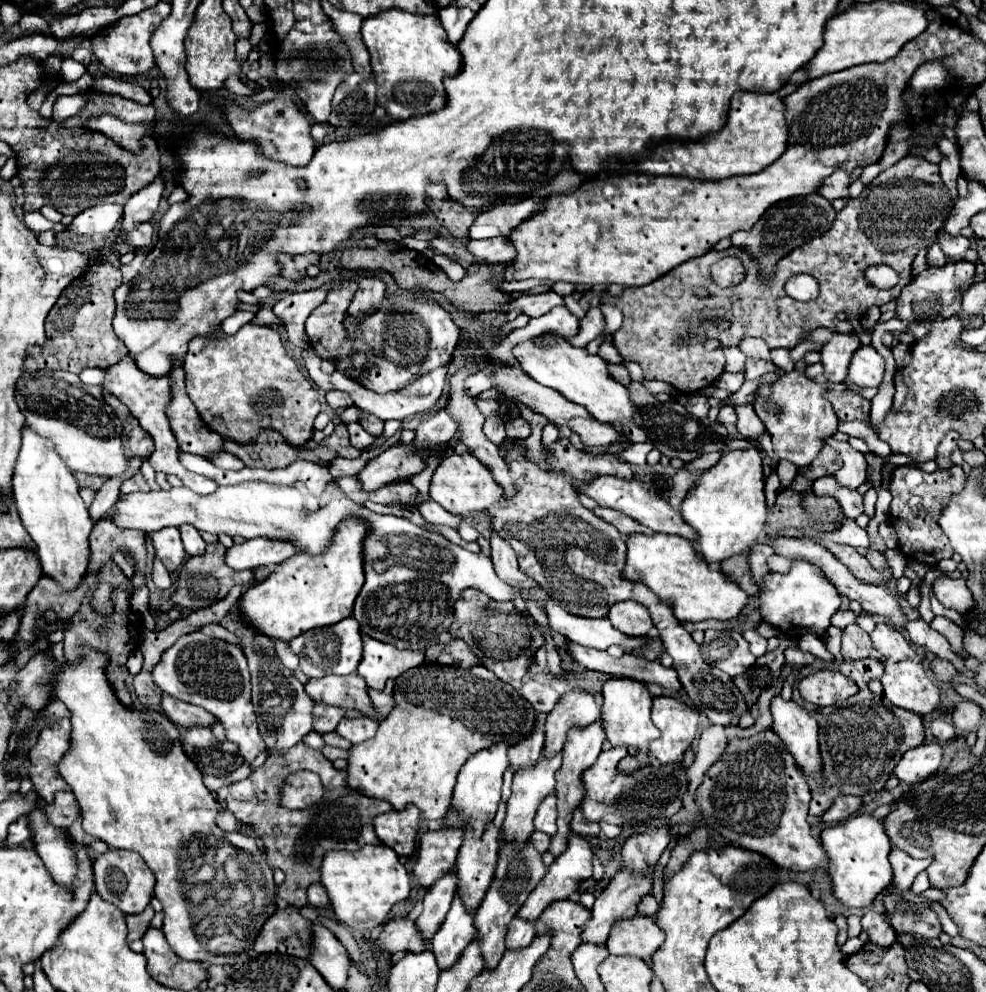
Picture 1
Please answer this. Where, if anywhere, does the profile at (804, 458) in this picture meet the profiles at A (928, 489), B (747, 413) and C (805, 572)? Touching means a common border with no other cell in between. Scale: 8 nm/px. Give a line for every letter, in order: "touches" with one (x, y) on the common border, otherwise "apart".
A: apart
B: touches (758, 417)
C: apart

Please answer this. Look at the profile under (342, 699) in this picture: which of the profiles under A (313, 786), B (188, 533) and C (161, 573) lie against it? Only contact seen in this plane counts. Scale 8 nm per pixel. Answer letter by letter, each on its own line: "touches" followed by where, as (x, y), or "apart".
A: apart
B: apart
C: apart

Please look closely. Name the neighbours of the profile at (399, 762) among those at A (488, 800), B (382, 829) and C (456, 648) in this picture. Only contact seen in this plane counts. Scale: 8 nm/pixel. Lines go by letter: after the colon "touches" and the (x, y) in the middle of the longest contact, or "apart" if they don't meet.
A: touches (462, 766)
B: touches (410, 805)
C: touches (459, 666)

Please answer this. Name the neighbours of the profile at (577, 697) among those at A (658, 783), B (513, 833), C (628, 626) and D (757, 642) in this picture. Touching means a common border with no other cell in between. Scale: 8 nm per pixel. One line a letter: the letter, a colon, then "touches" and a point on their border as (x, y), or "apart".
A: apart
B: touches (550, 755)
C: apart
D: apart

